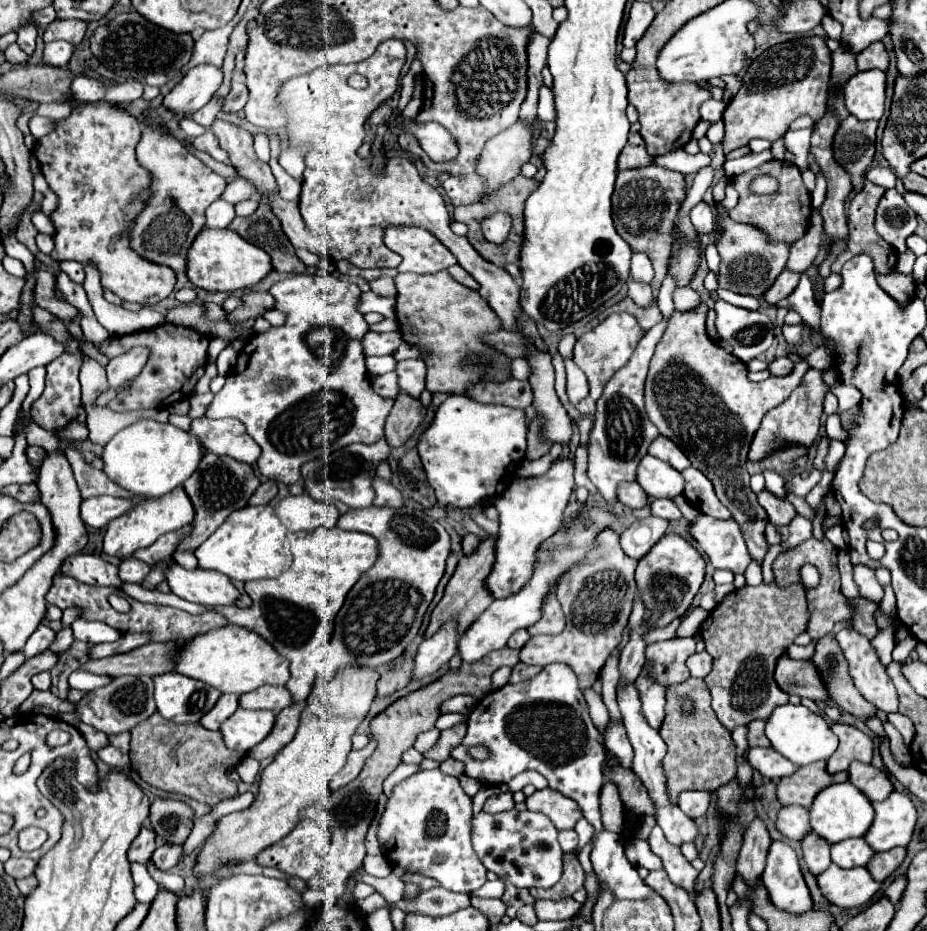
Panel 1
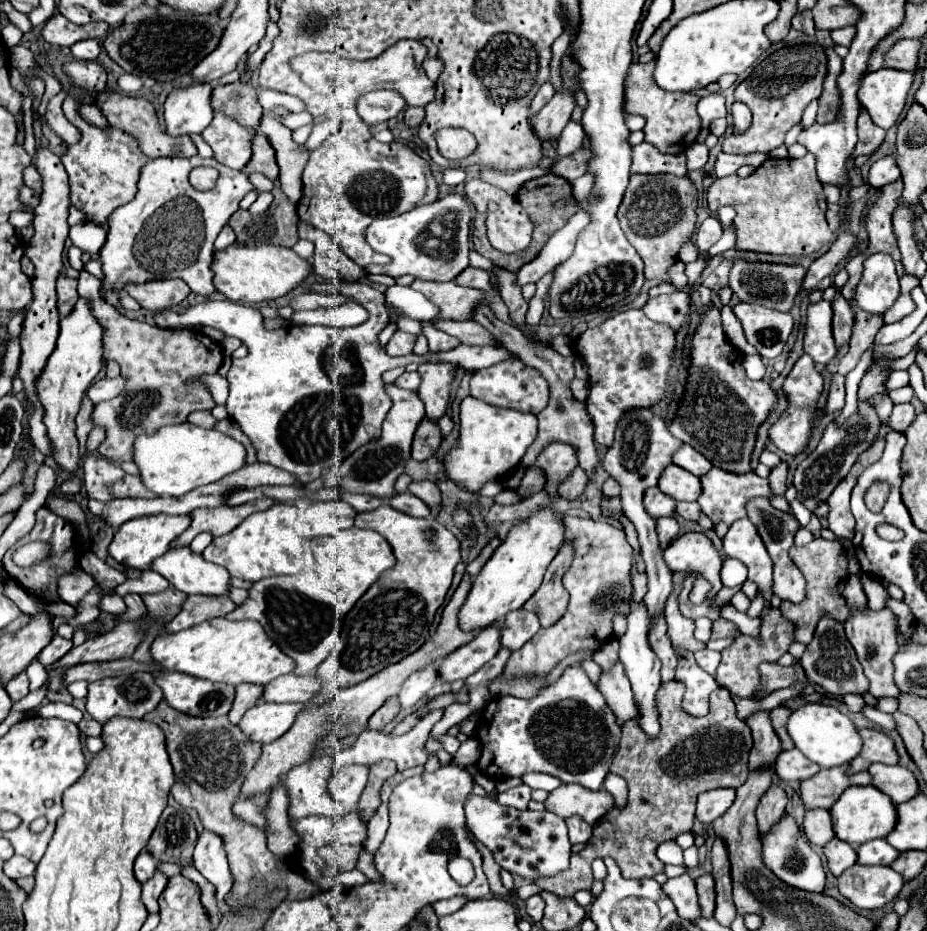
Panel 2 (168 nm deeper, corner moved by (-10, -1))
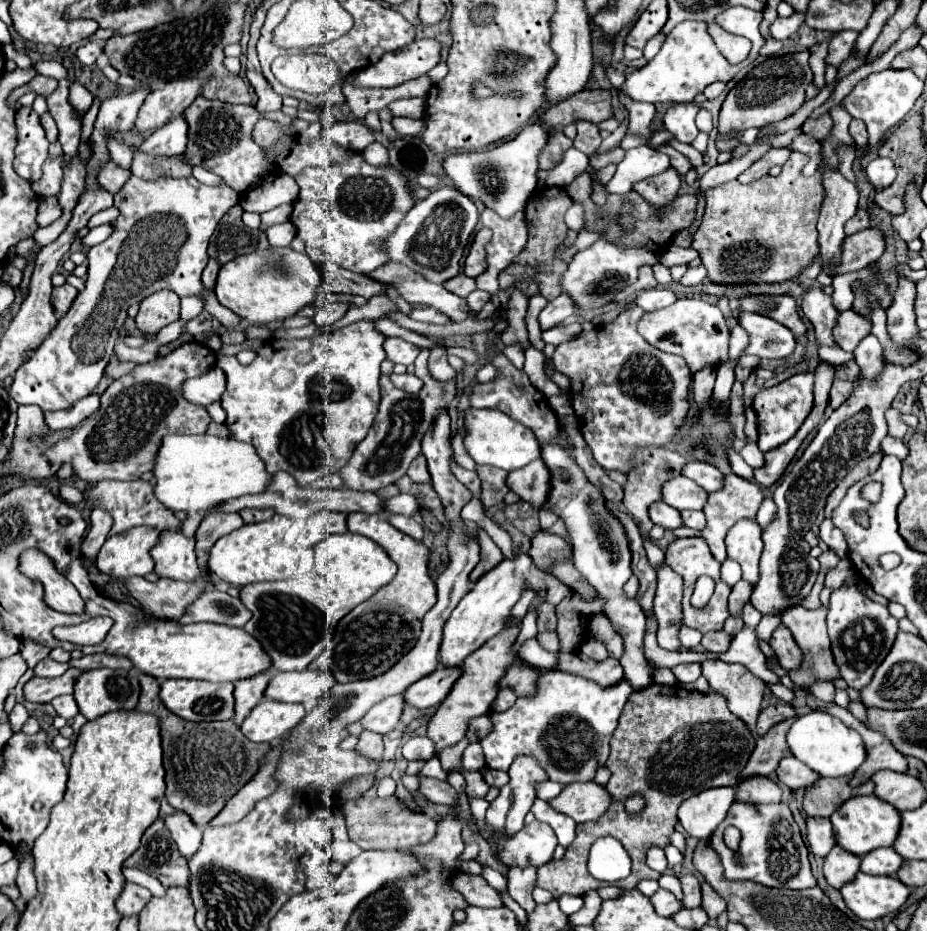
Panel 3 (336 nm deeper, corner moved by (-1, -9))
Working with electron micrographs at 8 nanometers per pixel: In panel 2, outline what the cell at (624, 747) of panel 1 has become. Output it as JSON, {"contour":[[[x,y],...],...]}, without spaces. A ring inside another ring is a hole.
{"contour":[[[617,662],[609,674],[601,674],[599,692],[605,696],[607,704],[611,706],[613,714],[617,716],[619,726],[623,726],[627,720],[637,716],[637,706],[633,700],[631,684],[629,684],[627,676],[623,674],[621,662]]]}

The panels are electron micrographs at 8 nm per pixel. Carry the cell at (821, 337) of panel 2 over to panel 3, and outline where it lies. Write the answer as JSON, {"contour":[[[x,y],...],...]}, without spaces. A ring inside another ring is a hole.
{"contour":[[[814,286],[804,294],[802,312],[812,322],[818,344],[838,346],[832,336],[832,330],[838,324],[838,310],[834,308],[832,298],[828,294],[824,294],[824,290],[820,286]]]}

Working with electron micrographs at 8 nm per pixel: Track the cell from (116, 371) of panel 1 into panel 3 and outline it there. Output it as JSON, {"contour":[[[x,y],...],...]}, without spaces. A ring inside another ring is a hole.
{"contour":[[[90,394],[82,400],[78,400],[74,406],[66,410],[54,410],[54,412],[44,412],[44,422],[48,430],[70,430],[78,426],[82,420],[86,420],[94,410],[100,406],[100,398],[96,394]]]}

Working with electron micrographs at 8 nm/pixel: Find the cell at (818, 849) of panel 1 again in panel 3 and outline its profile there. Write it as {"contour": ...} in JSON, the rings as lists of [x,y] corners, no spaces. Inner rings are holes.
{"contour":[[[834,846],[830,854],[824,858],[824,876],[832,888],[840,888],[842,884],[852,882],[858,870],[860,858],[842,850],[842,846]]]}

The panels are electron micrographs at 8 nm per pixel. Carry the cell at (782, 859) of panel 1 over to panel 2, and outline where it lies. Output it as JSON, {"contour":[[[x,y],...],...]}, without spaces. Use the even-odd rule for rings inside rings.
{"contour":[[[785,816],[779,824],[771,828],[771,832],[763,838],[763,862],[769,866],[779,880],[787,882],[793,888],[807,890],[807,892],[823,892],[825,886],[825,872],[821,866],[821,858],[813,852],[807,838],[801,834],[799,826],[791,816]]]}

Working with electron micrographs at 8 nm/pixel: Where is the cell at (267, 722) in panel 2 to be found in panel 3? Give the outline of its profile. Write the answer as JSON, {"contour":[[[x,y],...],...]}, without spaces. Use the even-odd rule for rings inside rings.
{"contour":[[[264,698],[246,716],[240,728],[244,736],[252,742],[276,742],[284,738],[304,718],[304,714],[304,706]]]}

